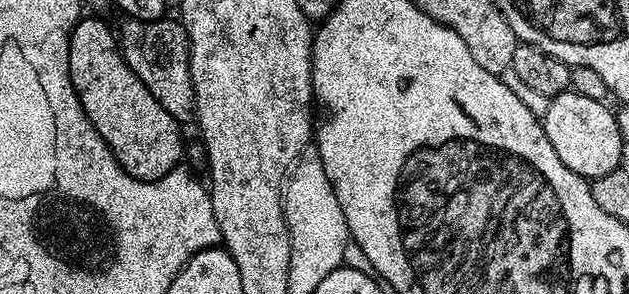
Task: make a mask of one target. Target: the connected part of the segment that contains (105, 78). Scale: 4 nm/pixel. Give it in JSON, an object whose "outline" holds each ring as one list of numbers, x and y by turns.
{"outline":[[89,16,79,18,74,31,70,34,68,68,74,91,88,120,96,128,96,132,100,132,100,136,108,144,108,148,114,153,118,163,133,178,138,178,141,182,156,182,183,161,184,143,182,144,182,134,178,131,181,130,180,124,154,99,152,92,144,88,140,76,136,76,136,72,128,68,112,26,110,30,108,23,98,19,101,17,90,17,94,18,89,18]]}

